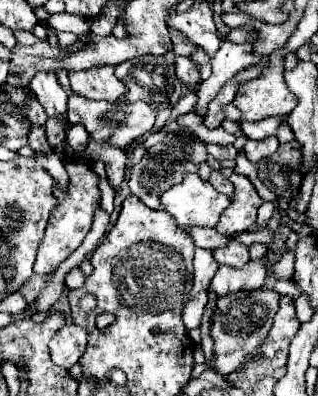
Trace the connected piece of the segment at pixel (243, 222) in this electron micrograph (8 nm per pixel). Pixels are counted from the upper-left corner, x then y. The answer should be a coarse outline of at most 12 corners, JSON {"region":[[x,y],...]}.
{"region":[[243,174],[235,186],[231,206],[221,214],[217,232],[249,230],[263,198]]}

